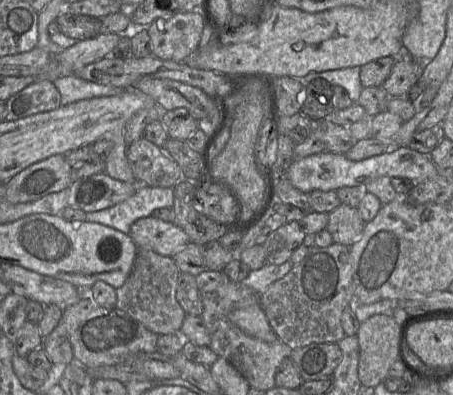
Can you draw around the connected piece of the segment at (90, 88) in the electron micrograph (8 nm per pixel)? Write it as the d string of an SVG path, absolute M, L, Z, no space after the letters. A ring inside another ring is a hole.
M76 75L61 76L53 83L61 95L61 105L63 106L84 99L119 95L126 90L113 85L87 81Z

